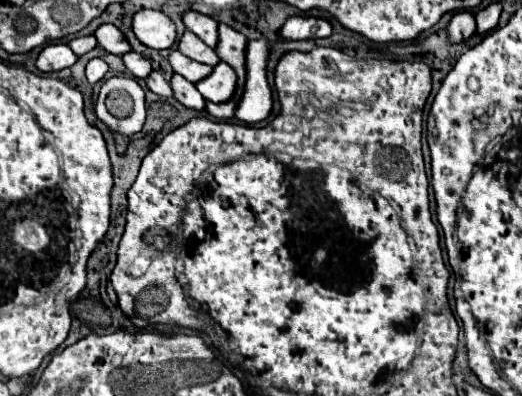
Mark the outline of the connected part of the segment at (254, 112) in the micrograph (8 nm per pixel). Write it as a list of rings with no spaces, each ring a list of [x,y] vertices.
[[[262,37],[248,43],[246,51],[246,89],[236,107],[236,119],[242,123],[260,123],[272,111],[272,89],[266,77],[266,65],[272,43]]]

